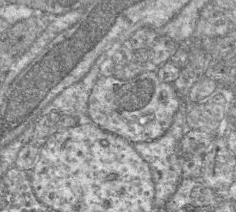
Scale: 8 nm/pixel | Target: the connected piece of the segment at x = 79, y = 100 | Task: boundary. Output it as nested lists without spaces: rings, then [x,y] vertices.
[[[103,53],[99,56],[88,73],[56,96],[41,111],[41,116],[48,116],[51,111],[55,110],[79,119],[87,119],[90,93],[97,79],[106,72],[108,60],[110,60],[110,53]]]

